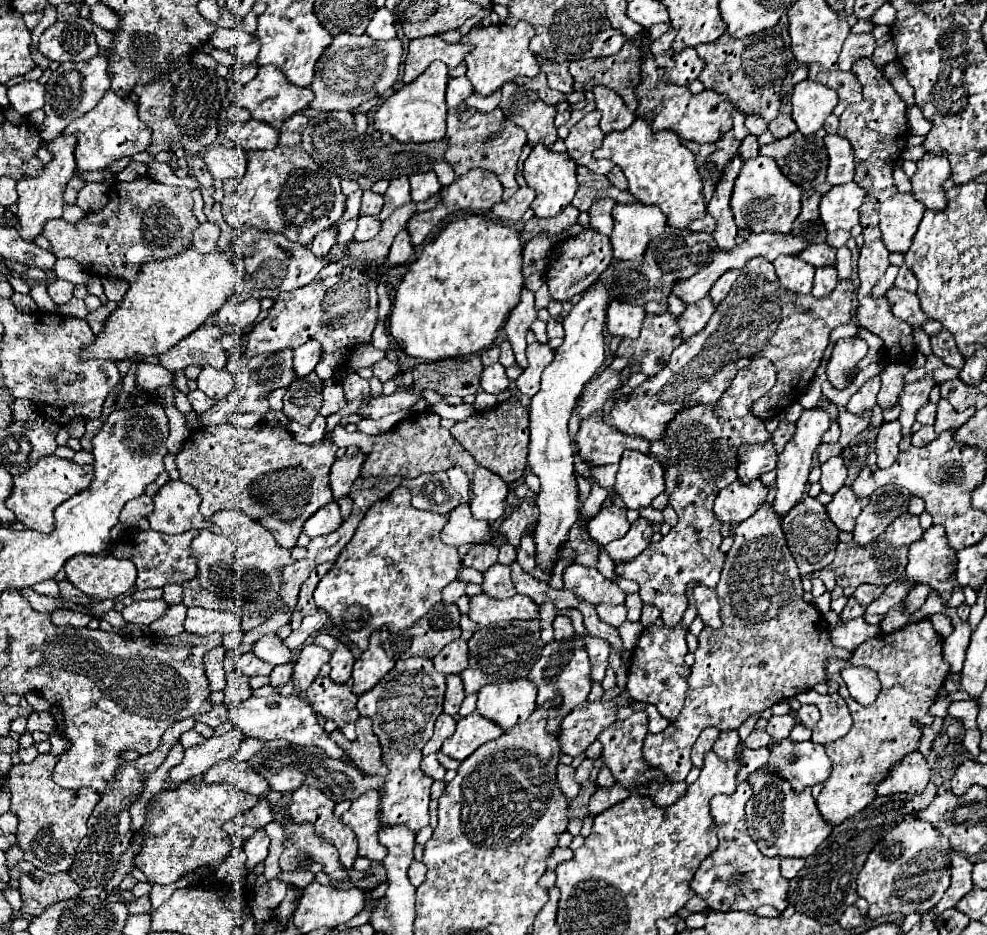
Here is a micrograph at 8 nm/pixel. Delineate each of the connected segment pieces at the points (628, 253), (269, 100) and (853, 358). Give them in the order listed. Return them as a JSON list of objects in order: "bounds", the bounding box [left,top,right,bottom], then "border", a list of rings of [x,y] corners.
[{"bounds":[611,204,667,260],"border":[[[617,204],[613,208],[615,228],[611,232],[613,254],[619,260],[643,260],[653,238],[665,232],[667,220],[655,206]]]},{"bounds":[237,66,313,128],"border":[[[259,66],[257,76],[249,84],[245,84],[237,96],[237,102],[241,106],[245,106],[255,120],[267,122],[273,128],[279,128],[283,124],[283,120],[287,120],[289,116],[307,108],[311,100],[313,100],[311,88],[301,88],[295,84],[289,84],[287,78],[283,76],[283,72],[279,72],[279,68],[275,68],[275,66]]]},{"bounds":[827,338,867,388],"border":[[[843,338],[833,346],[833,354],[827,362],[827,380],[835,388],[845,388],[851,382],[855,364],[867,354],[867,342],[863,338]]]}]

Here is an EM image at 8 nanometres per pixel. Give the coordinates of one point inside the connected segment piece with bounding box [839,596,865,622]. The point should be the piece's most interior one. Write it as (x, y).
(853, 609)

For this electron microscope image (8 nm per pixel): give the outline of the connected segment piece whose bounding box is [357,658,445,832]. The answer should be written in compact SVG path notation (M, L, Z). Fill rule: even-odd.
M411 658L401 660L395 664L395 668L383 676L383 680L367 692L367 696L359 696L357 710L361 716L373 720L373 734L381 742L383 750L383 762L389 768L389 774L385 776L383 788L379 788L379 812L381 812L381 824L387 826L407 826L413 832L419 832L429 824L429 790L431 790L431 778L427 778L425 772L421 772L421 750L427 744L427 740L433 734L433 724L437 716L443 712L443 694L445 694L445 676L441 672L435 672L431 660L423 658Z

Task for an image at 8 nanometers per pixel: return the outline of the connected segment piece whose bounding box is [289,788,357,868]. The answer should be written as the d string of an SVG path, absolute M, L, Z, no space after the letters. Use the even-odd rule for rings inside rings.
M299 788L291 794L289 802L291 818L299 822L313 822L317 832L337 846L343 866L351 868L357 856L357 840L353 830L333 816L333 808L335 802L317 788Z

